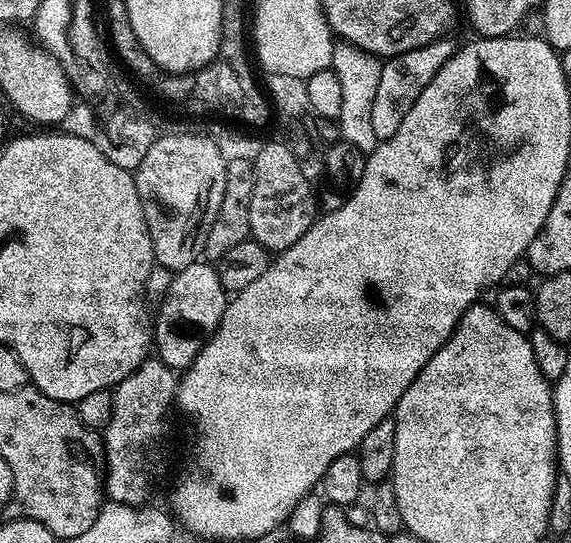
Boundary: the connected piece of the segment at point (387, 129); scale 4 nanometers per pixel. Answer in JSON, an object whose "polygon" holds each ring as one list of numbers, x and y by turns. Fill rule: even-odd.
{"polygon":[[451,36,439,37,436,41,426,43,426,47,414,47,414,51,400,53,396,57,387,58,382,64,382,79,378,79,378,92,374,94,374,108,370,111,370,120,374,126,377,142,390,139,398,127,410,115,410,107,418,103,418,95,426,91,426,83,442,71,442,67,456,54,457,42,451,41]]}

